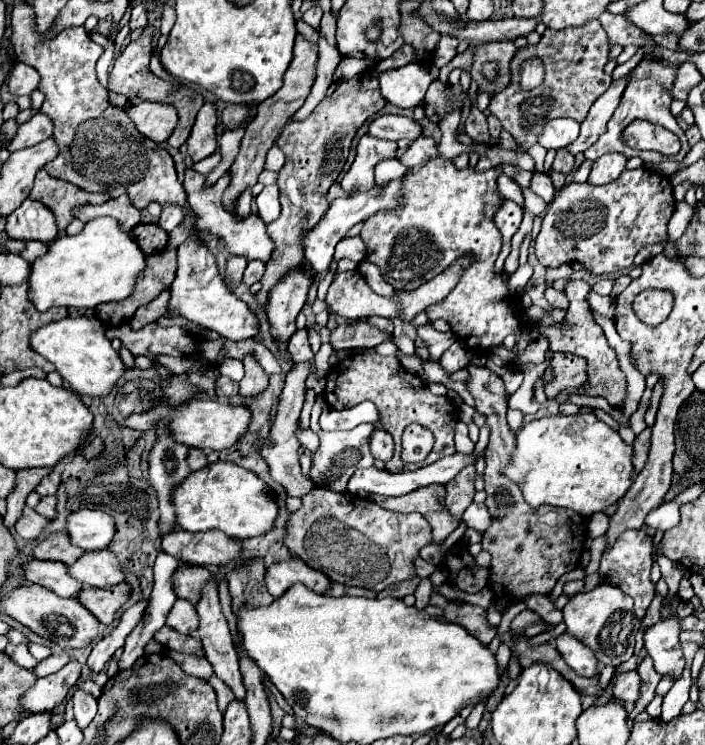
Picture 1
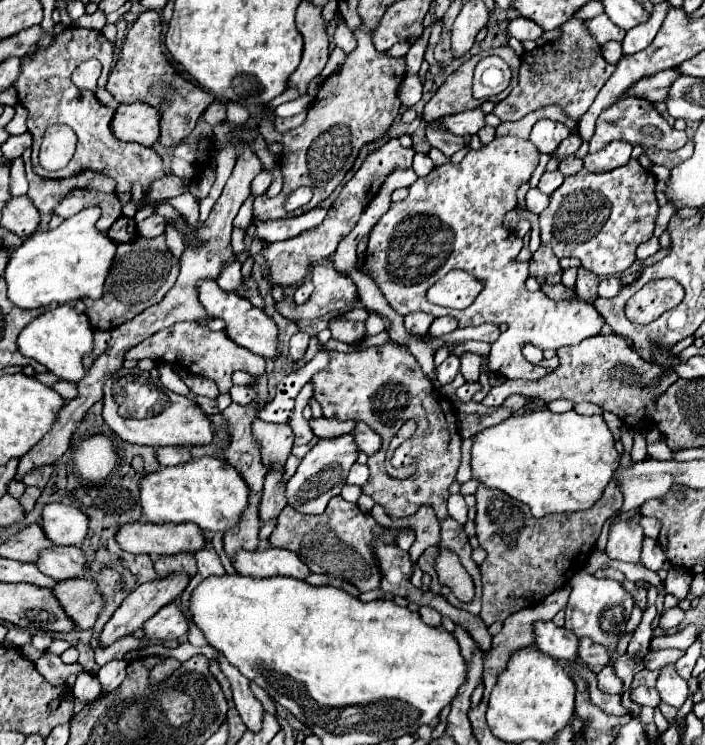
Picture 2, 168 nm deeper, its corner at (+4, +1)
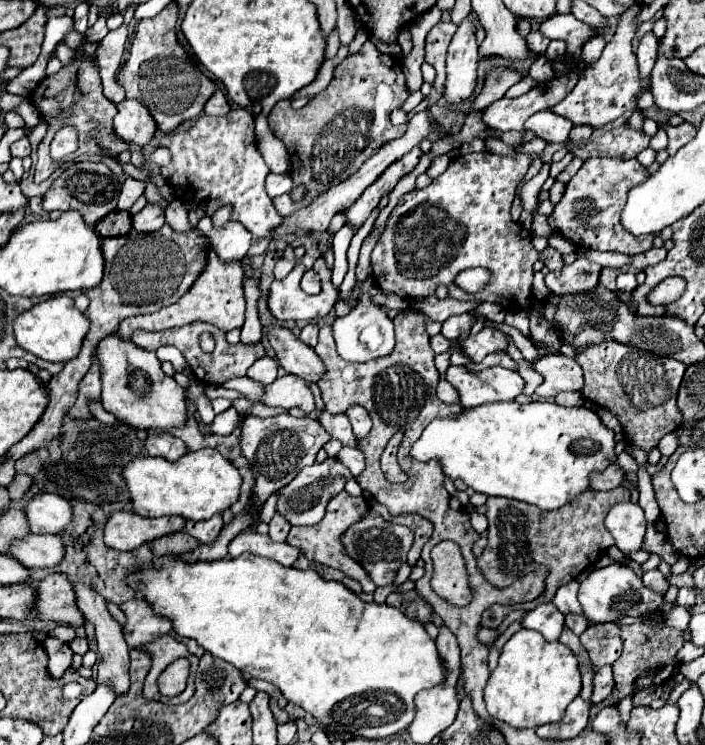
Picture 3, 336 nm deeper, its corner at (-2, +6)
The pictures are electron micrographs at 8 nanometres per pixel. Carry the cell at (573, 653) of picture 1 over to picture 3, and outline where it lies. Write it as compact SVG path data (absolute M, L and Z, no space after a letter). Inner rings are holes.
M537 605L535 609L527 611L521 623L525 629L517 631L505 643L499 657L499 665L487 681L485 703L491 717L515 729L535 729L547 723L561 721L567 705L581 691L581 671L575 655L563 643L559 643L559 637L565 627L565 617L555 605Z

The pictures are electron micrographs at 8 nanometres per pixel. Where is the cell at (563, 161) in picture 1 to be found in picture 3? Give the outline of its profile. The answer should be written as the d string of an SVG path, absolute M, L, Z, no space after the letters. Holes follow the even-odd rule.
M579 125L579 127L573 127L573 129L571 129L571 133L569 133L569 141L571 141L573 145L581 147L581 145L589 143L591 133L593 133L593 129L591 129L589 125Z

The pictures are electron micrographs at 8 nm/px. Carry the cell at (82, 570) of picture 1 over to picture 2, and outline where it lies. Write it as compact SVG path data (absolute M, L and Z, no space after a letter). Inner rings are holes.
M51 546L39 554L35 566L55 580L85 576L85 558L77 546Z

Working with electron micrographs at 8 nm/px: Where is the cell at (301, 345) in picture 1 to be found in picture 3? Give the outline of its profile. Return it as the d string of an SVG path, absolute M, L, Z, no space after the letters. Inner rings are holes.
M309 323L309 325L305 325L305 327L301 329L299 339L301 339L303 343L307 343L309 347L315 347L315 345L317 345L317 333L319 333L317 323Z

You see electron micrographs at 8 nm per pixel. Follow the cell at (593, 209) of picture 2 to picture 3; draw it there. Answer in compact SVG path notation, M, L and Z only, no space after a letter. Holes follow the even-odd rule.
M595 157L595 159L587 159L583 163L583 167L577 171L577 175L567 183L565 193L561 197L561 201L553 207L553 213L547 217L549 225L563 235L565 239L569 239L571 243L577 245L577 249L597 249L597 251L619 251L619 253L627 253L627 255L637 255L637 253L647 253L653 247L653 239L655 235L631 235L623 225L621 225L621 213L627 201L627 193L633 185L639 185L643 181L649 179L649 171L637 161L637 159L611 159L611 157Z

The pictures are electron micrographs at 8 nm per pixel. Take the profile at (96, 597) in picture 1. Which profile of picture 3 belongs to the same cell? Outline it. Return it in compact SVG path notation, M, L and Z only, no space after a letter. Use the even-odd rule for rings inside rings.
M51 573L37 585L37 611L43 621L83 627L85 617L77 607L73 583L65 573Z

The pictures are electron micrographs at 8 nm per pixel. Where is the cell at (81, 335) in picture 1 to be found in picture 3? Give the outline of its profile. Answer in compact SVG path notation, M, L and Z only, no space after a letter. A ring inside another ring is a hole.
M55 295L49 301L35 305L33 309L21 313L15 321L15 339L17 345L25 351L53 363L67 363L79 355L85 335L89 333L89 319L81 313L73 299L67 295Z

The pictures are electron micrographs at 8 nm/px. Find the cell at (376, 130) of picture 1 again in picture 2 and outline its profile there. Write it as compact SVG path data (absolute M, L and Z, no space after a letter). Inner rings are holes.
M481 108L467 110L467 112L461 112L461 114L453 114L453 116L443 118L443 124L453 134L459 134L459 136L471 134L473 136L485 126L485 112Z

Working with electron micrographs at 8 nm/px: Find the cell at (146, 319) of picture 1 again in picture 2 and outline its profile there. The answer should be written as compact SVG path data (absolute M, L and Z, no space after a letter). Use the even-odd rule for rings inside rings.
M167 224L167 228L165 228L165 238L167 238L167 246L169 246L169 250L175 254L175 258L181 258L181 252L183 252L183 236L181 236L173 226Z

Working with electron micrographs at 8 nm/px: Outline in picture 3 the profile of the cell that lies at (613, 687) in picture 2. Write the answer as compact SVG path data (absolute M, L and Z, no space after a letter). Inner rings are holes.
M601 667L597 673L595 673L595 679L593 679L593 703L599 703L603 701L611 689L613 689L615 681L613 681L613 671L611 667Z

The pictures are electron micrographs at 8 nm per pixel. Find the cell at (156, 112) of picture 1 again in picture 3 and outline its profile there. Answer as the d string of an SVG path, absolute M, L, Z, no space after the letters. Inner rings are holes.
M125 99L117 105L117 109L119 113L115 115L115 125L113 125L115 133L123 141L145 147L157 131L155 119L151 117L149 109L141 105L137 99Z

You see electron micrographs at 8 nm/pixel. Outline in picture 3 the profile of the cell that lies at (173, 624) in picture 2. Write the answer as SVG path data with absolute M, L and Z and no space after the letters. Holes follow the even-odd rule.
M129 599L121 609L127 615L127 625L123 627L127 645L131 649L143 649L151 641L155 641L159 635L173 631L173 621L155 613L151 605L143 599Z

